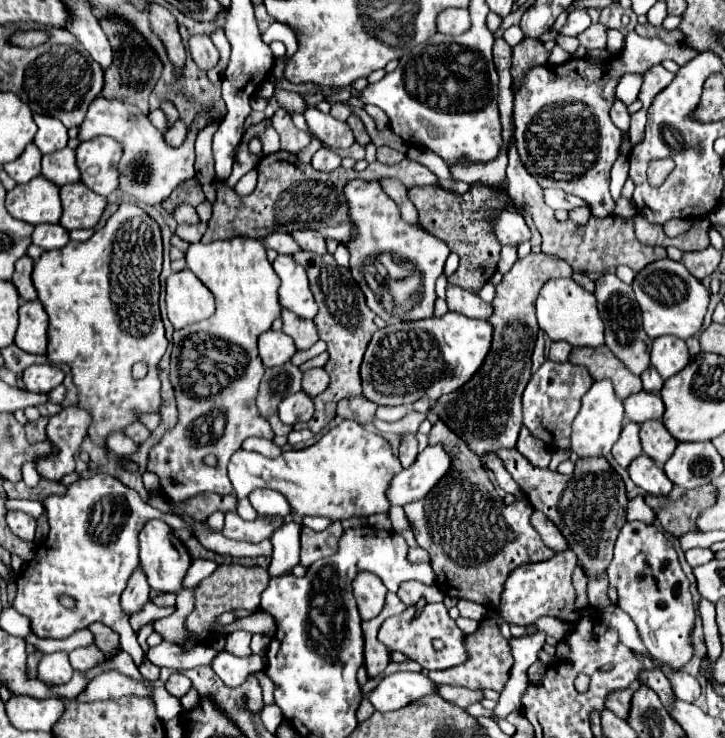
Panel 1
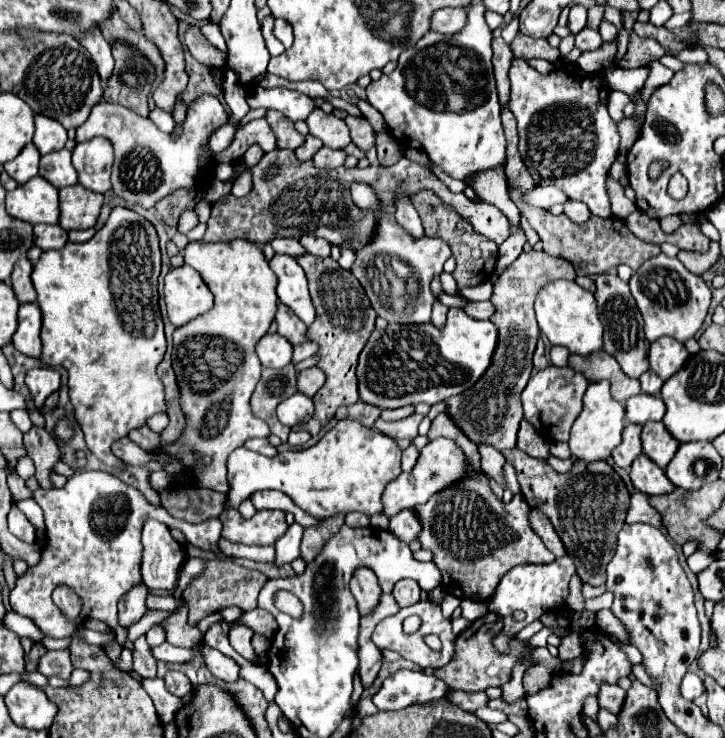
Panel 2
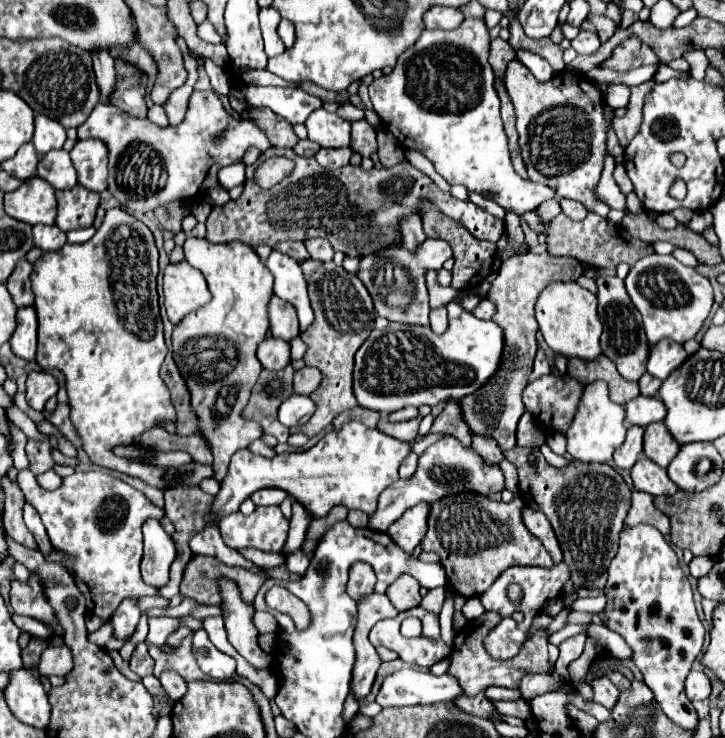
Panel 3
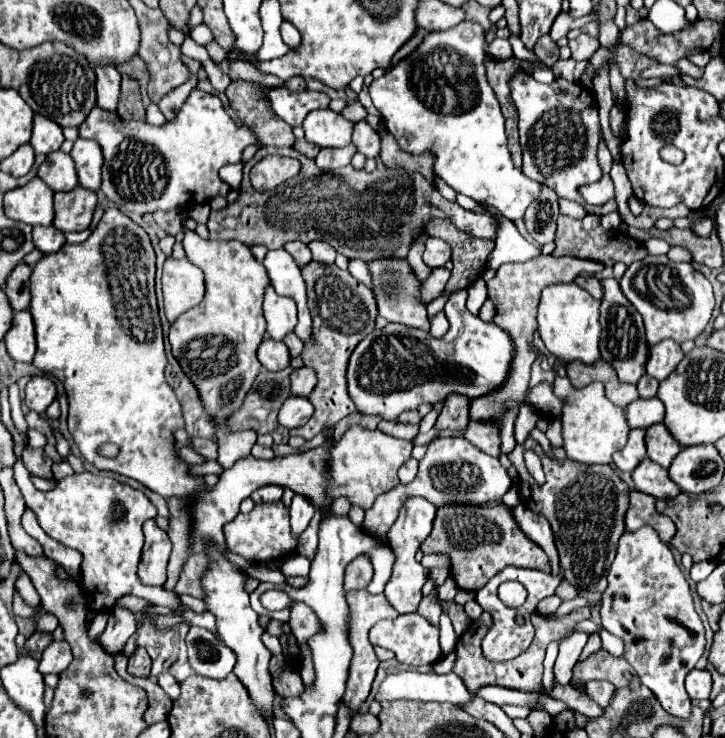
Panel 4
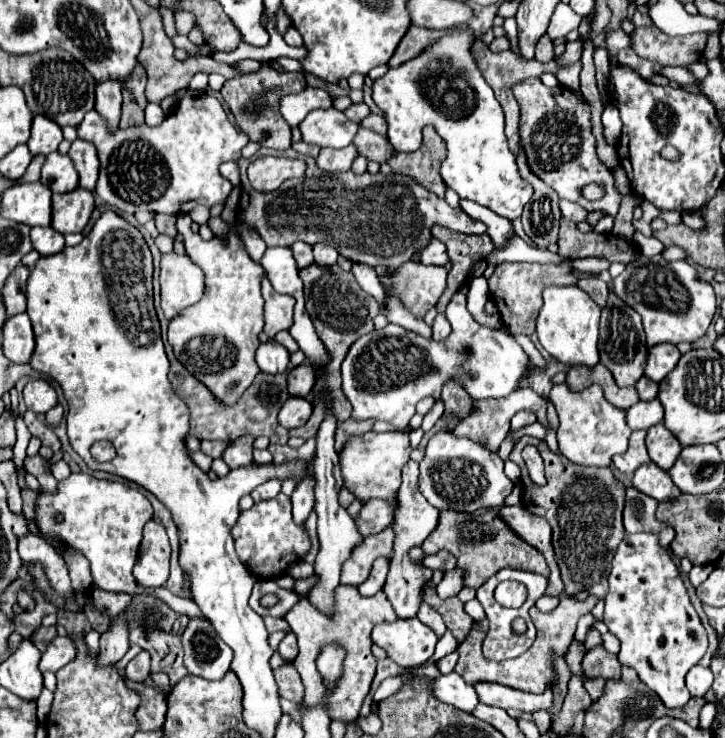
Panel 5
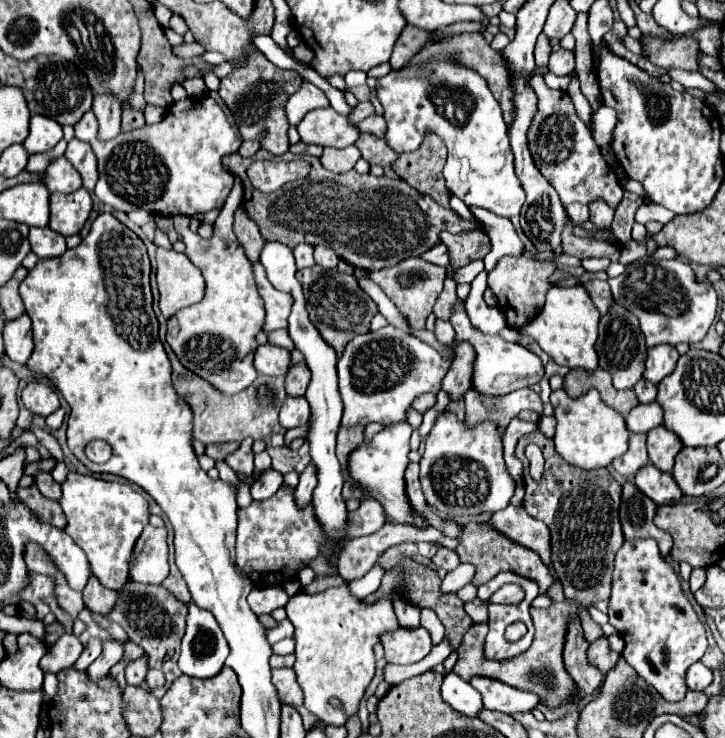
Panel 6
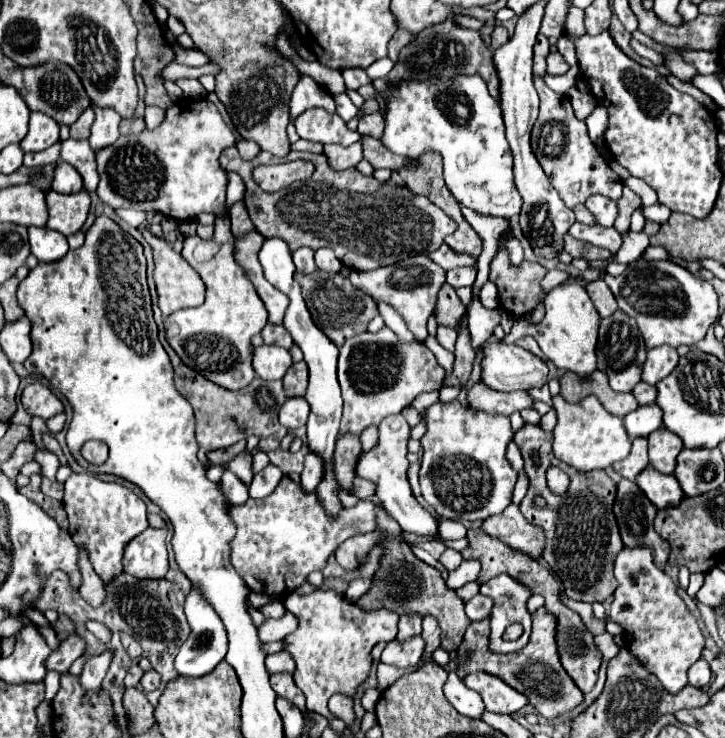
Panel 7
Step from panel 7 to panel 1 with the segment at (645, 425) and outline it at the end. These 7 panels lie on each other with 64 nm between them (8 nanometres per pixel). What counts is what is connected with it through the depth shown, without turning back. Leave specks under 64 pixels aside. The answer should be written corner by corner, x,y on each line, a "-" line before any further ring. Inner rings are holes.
638,392
624,400
624,412
626,418
632,422
646,422
646,420
660,420
664,414
664,402
654,392

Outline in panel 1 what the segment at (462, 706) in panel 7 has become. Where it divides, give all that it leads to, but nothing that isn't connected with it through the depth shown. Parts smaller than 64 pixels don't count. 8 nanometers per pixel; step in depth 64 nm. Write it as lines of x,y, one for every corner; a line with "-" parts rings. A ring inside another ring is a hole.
394,672
380,680
380,684
368,694
368,700
378,712
390,712
432,692
436,692
436,684
422,672

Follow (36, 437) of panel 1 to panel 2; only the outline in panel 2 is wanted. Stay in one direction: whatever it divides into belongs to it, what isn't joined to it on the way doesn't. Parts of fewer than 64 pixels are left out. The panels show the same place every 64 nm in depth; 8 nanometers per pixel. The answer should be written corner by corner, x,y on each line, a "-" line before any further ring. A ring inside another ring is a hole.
32,426
30,432
24,434
24,444
28,448
28,456
36,464
36,480
44,490
54,488
48,476
48,470
60,460
60,450
56,440
48,434
46,428

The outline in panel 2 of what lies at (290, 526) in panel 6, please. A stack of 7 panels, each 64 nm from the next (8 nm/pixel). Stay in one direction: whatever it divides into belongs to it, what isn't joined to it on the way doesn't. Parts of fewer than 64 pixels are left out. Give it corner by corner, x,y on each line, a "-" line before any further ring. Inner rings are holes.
228,508
220,514
224,524
222,536
230,542
274,546
274,540
286,532
288,524
280,512
256,512
250,520
242,518
238,510

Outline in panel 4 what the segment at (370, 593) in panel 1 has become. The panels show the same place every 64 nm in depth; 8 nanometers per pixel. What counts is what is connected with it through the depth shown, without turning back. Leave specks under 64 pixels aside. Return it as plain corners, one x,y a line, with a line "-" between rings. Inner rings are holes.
358,556
358,560
352,560
352,564
346,568
344,588
346,592
362,590
370,584
370,580
372,580
372,564
370,560
366,560
366,556

